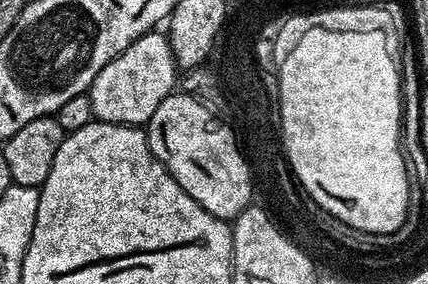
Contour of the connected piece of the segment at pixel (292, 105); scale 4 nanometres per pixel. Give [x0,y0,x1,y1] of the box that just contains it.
[279,32,409,235]

